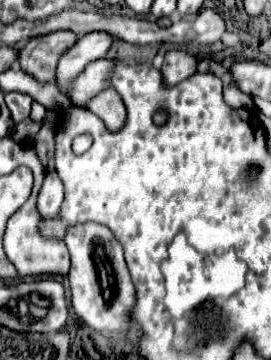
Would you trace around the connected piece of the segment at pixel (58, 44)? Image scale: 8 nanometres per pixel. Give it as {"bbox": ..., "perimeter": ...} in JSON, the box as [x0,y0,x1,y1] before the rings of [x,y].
{"bbox":[19,30,77,84],"perimeter":[[[59,30],[45,36],[31,38],[19,50],[19,66],[31,74],[37,82],[55,84],[59,58],[77,42],[77,34],[71,30]]]}

